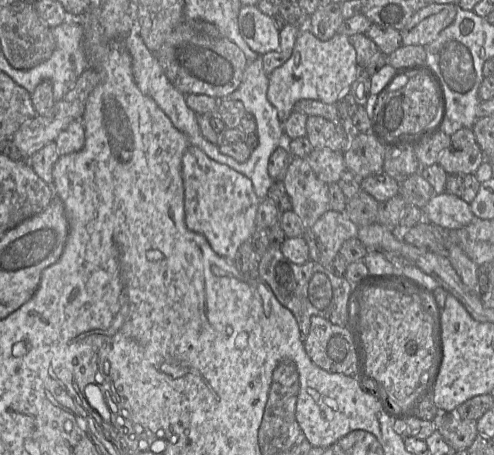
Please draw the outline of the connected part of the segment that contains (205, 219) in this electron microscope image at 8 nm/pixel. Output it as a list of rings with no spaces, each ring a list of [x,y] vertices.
[[[190,145],[182,157],[185,224],[202,234],[216,254],[234,262],[240,246],[256,229],[259,198],[252,181],[225,164],[209,158],[201,149]]]

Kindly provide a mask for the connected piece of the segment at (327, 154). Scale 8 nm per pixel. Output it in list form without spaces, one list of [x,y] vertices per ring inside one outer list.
[[[328,148],[313,149],[305,158],[316,176],[328,185],[338,183],[342,173],[347,170],[344,153],[341,151]]]

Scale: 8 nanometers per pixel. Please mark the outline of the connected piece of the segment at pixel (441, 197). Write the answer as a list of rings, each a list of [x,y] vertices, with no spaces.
[[[447,192],[434,194],[422,208],[422,213],[424,220],[444,230],[462,228],[477,218],[466,201]]]

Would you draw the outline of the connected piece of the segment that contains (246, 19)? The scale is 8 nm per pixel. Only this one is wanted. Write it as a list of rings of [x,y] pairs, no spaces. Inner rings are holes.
[[[256,5],[241,6],[238,25],[244,41],[259,55],[279,49],[279,30],[274,19],[262,13]]]

